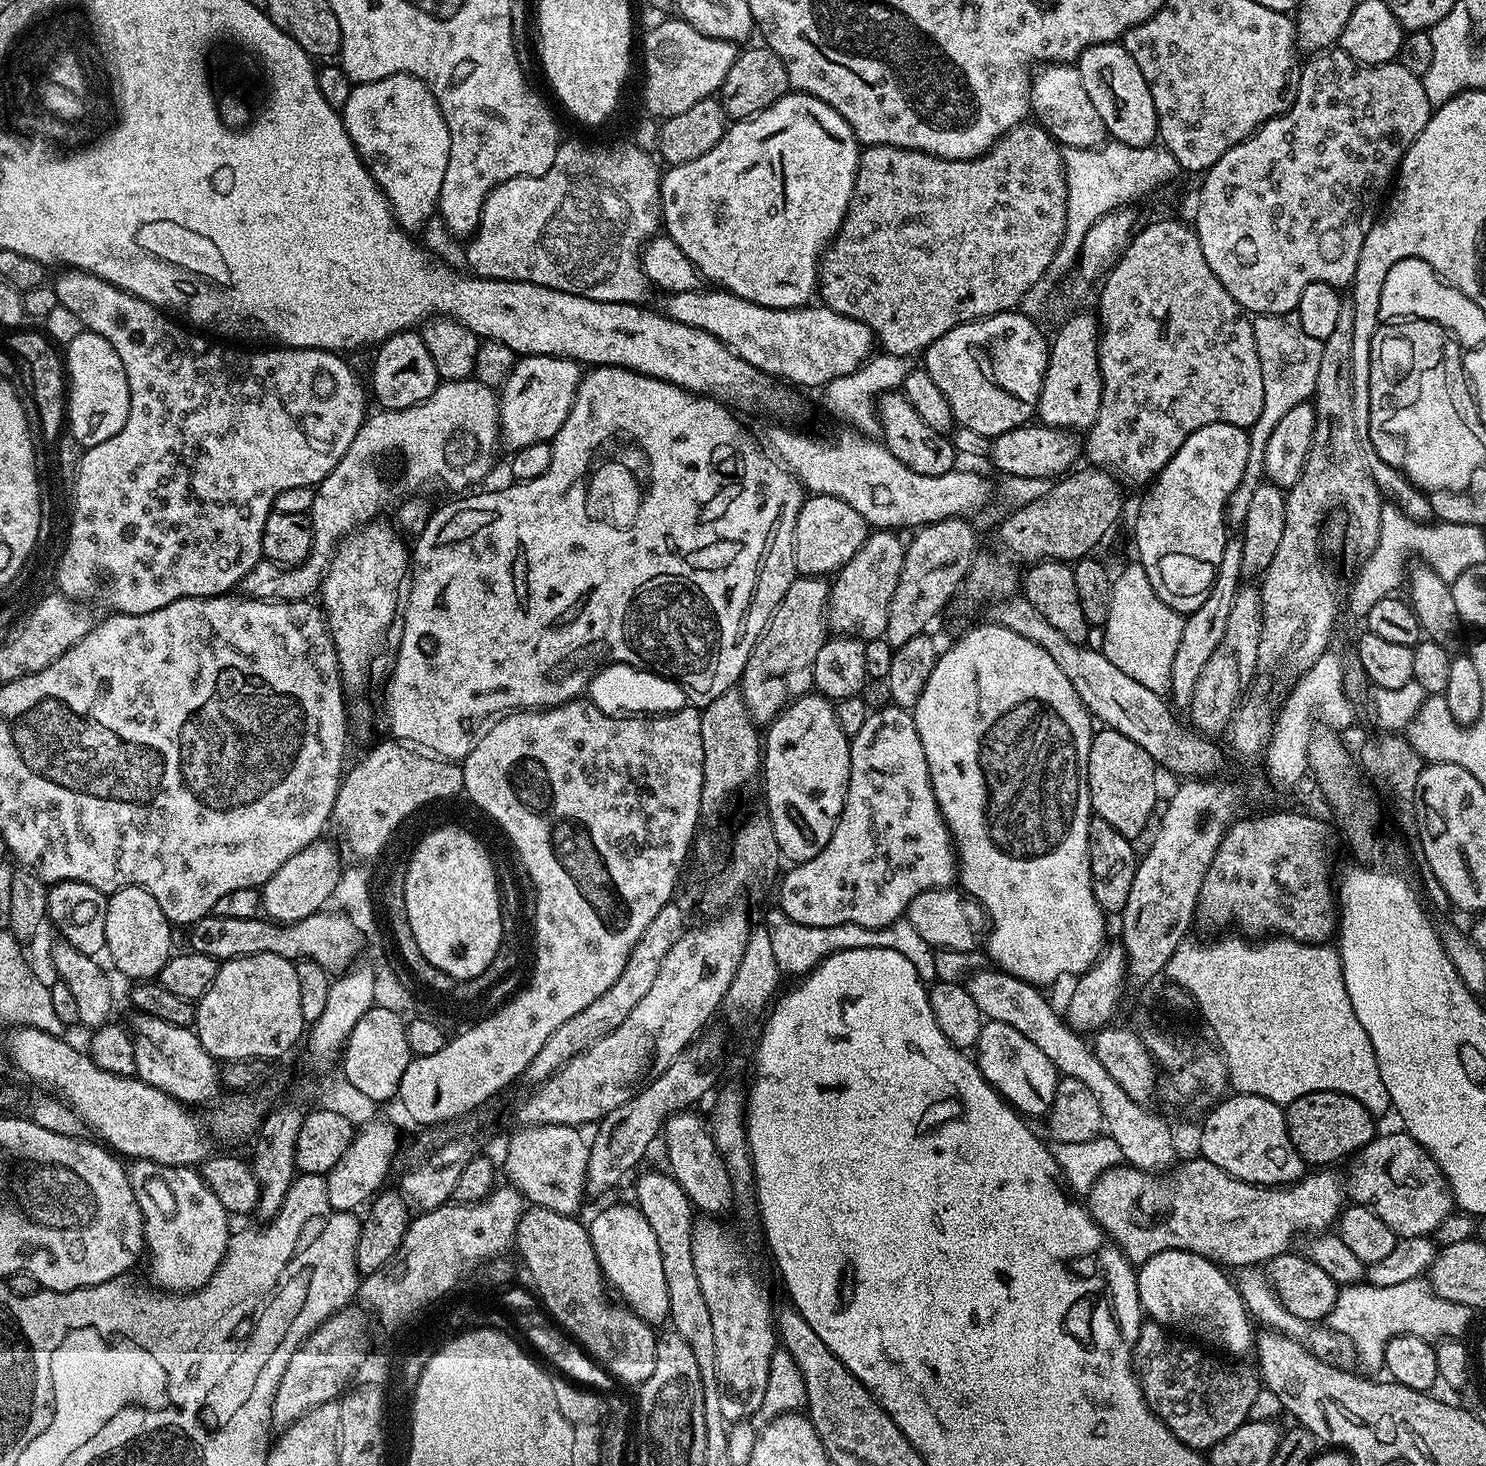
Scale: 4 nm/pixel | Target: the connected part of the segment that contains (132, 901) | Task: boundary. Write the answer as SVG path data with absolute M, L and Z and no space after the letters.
M123 888L108 896L108 905L106 906L106 956L112 959L112 964L124 976L129 976L132 982L148 982L153 978L159 977L162 966L166 966L169 956L173 955L172 932L174 926L162 914L162 906L150 894L141 888Z

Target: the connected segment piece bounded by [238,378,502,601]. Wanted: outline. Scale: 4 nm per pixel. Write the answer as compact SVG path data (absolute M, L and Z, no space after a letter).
M469 378L467 380L445 380L439 384L437 384L436 389L434 390L434 394L430 394L430 398L426 398L422 402L418 402L414 406L410 406L409 408L390 408L387 410L376 410L376 413L369 415L367 419L365 419L363 426L360 427L358 430L358 434L354 434L354 442L350 442L350 450L346 450L346 454L342 454L342 458L338 462L338 466L334 466L334 470L330 470L330 474L326 474L326 478L322 478L322 482L318 485L315 485L316 490L316 502L314 505L314 527L312 529L312 553L308 556L308 559L303 560L301 564L296 564L292 568L285 568L279 564L274 563L273 560L265 560L261 559L257 562L257 564L254 566L254 570L250 570L250 574L246 574L246 578L242 578L240 580L240 583L238 585L239 591L243 593L245 597L254 599L254 600L308 600L309 598L312 598L312 595L315 597L317 593L319 593L320 586L324 582L324 575L328 572L328 564L332 561L332 556L336 552L336 549L340 547L342 541L351 536L353 532L357 531L358 526L363 526L379 517L381 515L380 512L383 510L383 508L392 508L395 509L397 505L399 505L401 502L407 501L409 498L416 498L419 497L421 494L424 494L424 491L427 490L428 487L433 484L436 488L445 488L448 492L456 492L452 494L464 494L467 493L469 490L475 489L477 486L475 484L480 484L483 482L484 479L487 478L488 475L492 472L492 467L496 464L496 451L501 451L502 448L502 441L500 438L500 401L498 399L497 393L493 391L493 389L487 388L486 385L484 385L482 382L478 382L474 378Z

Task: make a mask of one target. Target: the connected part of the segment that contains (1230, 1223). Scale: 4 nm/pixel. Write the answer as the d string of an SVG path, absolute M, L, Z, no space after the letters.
M1197 1158L1197 1160L1188 1160L1184 1164L1184 1168L1177 1167L1175 1169L1176 1177L1173 1180L1167 1180L1167 1175L1156 1175L1150 1172L1144 1172L1141 1168L1133 1168L1131 1166L1117 1166L1106 1170L1106 1174L1102 1174L1098 1178L1098 1182L1094 1182L1094 1186L1086 1193L1086 1207L1088 1213L1091 1214L1093 1220L1107 1232L1108 1237L1118 1244L1124 1252L1126 1259L1131 1260L1133 1265L1139 1266L1150 1258L1154 1258L1154 1254L1162 1254L1162 1250L1169 1248L1170 1250L1186 1250L1198 1254L1207 1260L1213 1260L1215 1264L1219 1264L1228 1270L1239 1270L1242 1268L1251 1268L1253 1266L1263 1265L1265 1262L1272 1260L1276 1256L1280 1256L1283 1252L1289 1251L1293 1247L1292 1239L1299 1232L1312 1231L1312 1234L1320 1234L1325 1230L1331 1229L1337 1223L1338 1217L1346 1204L1346 1188L1338 1177L1332 1173L1332 1170L1316 1170L1311 1174L1305 1174L1291 1186L1261 1186L1258 1184L1247 1184L1244 1180L1234 1178L1230 1174L1226 1174L1226 1170L1218 1170L1218 1166L1214 1166L1214 1162Z

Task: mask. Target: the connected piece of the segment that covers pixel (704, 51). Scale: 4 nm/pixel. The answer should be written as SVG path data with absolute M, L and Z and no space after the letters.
M673 18L656 24L644 36L644 108L649 117L667 118L674 114L682 114L682 110L690 110L694 102L702 102L715 97L724 84L726 74L730 74L730 66L734 66L738 55L737 45L710 38L684 20Z

